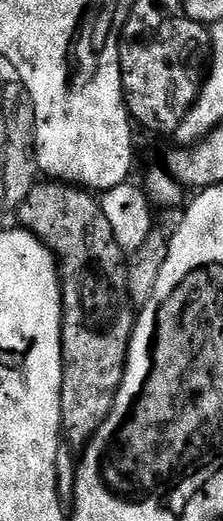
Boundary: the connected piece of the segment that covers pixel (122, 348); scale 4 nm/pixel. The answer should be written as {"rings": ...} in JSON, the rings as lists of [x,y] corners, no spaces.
{"rings":[[[38,182],[30,190],[30,198],[18,209],[19,227],[33,232],[52,253],[60,270],[60,289],[64,303],[62,318],[62,436],[82,450],[108,418],[114,398],[124,377],[132,327],[136,325],[137,309],[128,293],[128,266],[125,252],[119,248],[109,219],[103,213],[99,199],[91,191],[63,182]]]}

